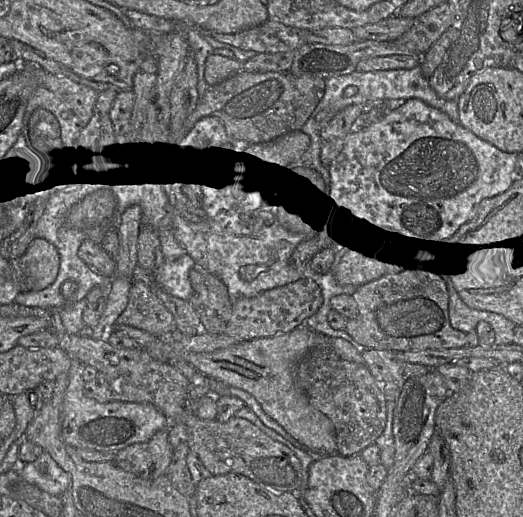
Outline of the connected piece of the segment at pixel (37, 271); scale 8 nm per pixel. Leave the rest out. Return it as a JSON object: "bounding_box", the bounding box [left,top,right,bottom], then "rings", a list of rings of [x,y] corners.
{"bounding_box":[20,237,60,291],"rings":[[[35,237],[20,257],[20,262],[25,272],[27,288],[37,291],[55,280],[60,266],[60,256],[53,244]]]}

